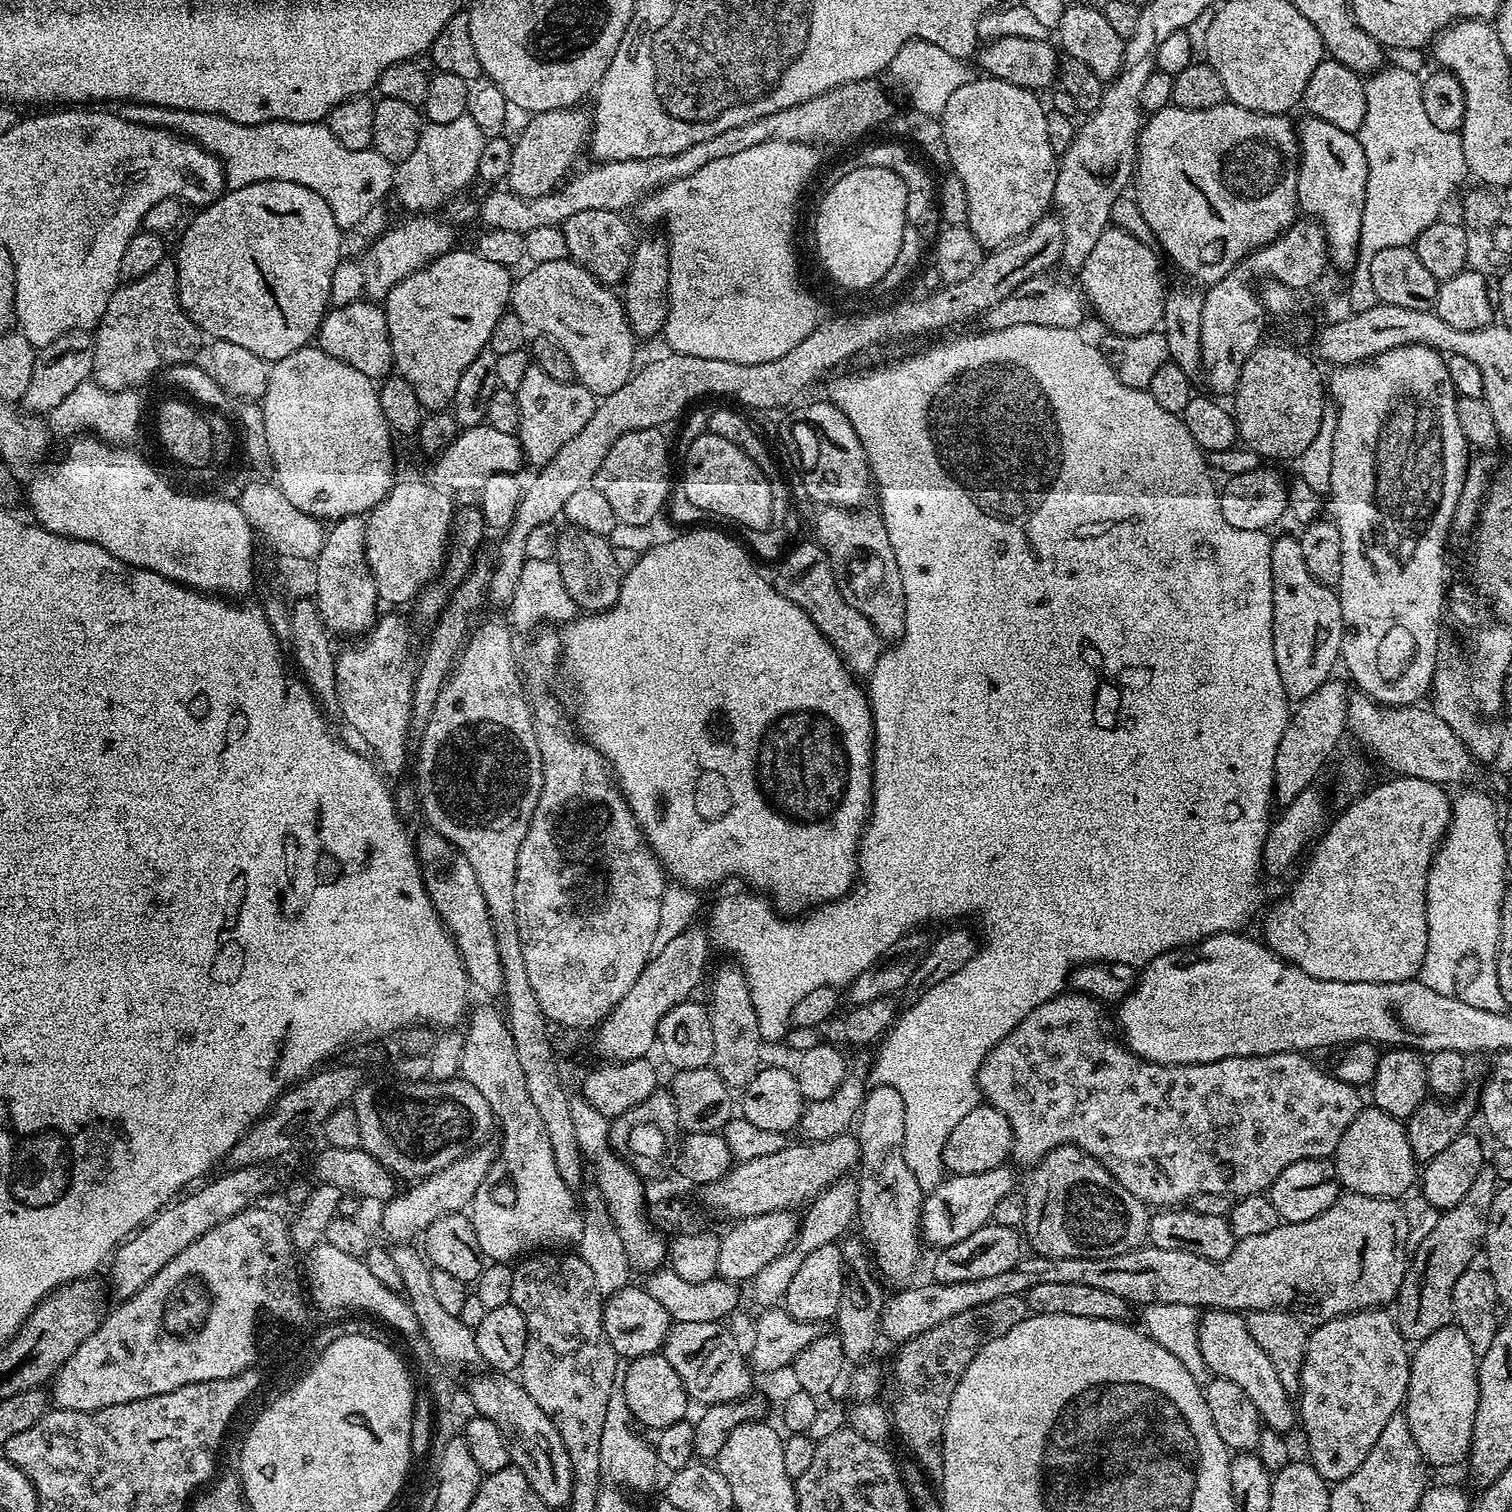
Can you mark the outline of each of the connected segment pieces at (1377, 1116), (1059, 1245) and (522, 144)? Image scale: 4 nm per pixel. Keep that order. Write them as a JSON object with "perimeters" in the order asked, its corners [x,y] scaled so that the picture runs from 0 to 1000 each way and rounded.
{"perimeters":[[[[909,731],[903,732],[894,740],[888,755],[885,755],[882,769],[887,784],[901,791],[926,792],[938,780],[938,769],[933,761],[931,745]]],[[[703,757],[692,763],[688,769],[682,773],[683,781],[680,783],[680,788],[677,789],[677,792],[677,809],[676,810],[677,817],[683,822],[682,827],[687,831],[694,831],[694,832],[737,832],[737,829],[745,829],[747,827],[755,825],[759,819],[759,808],[761,806],[760,797],[757,796],[745,784],[742,784],[721,763],[718,763],[715,759],[711,759],[710,757]]],[[[384,70],[370,71],[354,75],[350,79],[352,80],[345,86],[344,91],[341,91],[339,97],[337,112],[335,117],[335,126],[349,132],[368,126],[371,120],[379,113],[378,108],[388,101],[390,95],[392,77],[385,72]]]]}

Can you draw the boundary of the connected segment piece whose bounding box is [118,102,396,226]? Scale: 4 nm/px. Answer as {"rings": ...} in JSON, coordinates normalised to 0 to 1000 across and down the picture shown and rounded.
{"rings":[[[82,67],[78,76],[83,81],[100,85],[109,85],[122,90],[145,104],[148,110],[148,118],[151,125],[165,123],[168,120],[183,119],[197,120],[208,126],[217,134],[222,146],[233,146],[236,149],[260,126],[262,112],[247,97],[242,99],[229,99],[214,81],[173,81],[161,82],[147,75],[126,74],[101,69]]]}

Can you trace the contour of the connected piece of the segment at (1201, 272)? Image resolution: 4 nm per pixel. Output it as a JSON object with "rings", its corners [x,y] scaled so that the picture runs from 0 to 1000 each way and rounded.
{"rings":[[[810,67],[803,70],[800,73],[784,73],[773,70],[761,75],[756,80],[753,89],[753,103],[750,108],[750,124],[751,127],[750,132],[755,139],[761,152],[764,156],[764,161],[770,163],[769,169],[776,172],[782,179],[791,185],[799,185],[804,187],[814,180],[820,173],[824,171],[827,167],[835,164],[837,161],[841,161],[846,156],[858,145],[858,136],[857,129],[858,128],[858,115],[860,114],[860,91],[856,81],[852,80],[851,76],[837,75],[824,73],[821,70],[814,67]]]}

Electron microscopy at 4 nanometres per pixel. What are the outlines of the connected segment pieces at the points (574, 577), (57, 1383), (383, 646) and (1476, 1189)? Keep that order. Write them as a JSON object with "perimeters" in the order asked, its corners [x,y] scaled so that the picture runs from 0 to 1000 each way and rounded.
{"perimeters":[[[[378,348],[375,349],[374,351],[372,350],[369,356],[367,371],[371,378],[372,385],[374,386],[374,390],[376,391],[382,403],[391,406],[405,402],[411,392],[413,377],[407,370],[407,362],[403,360],[404,358],[401,355]]],[[[167,798],[155,803],[155,806],[149,806],[149,808],[147,808],[144,811],[142,811],[142,813],[134,816],[134,819],[131,819],[131,821],[126,821],[126,824],[123,824],[123,827],[120,827],[120,829],[118,829],[118,832],[110,835],[110,837],[107,837],[107,840],[104,840],[104,843],[102,843],[102,845],[99,845],[99,848],[97,848],[97,851],[94,851],[94,853],[91,853],[91,856],[89,856],[85,860],[79,860],[76,863],[77,865],[72,870],[71,868],[67,872],[66,876],[63,878],[63,881],[60,882],[60,885],[57,885],[52,890],[52,893],[49,893],[49,896],[46,896],[46,898],[44,898],[42,903],[34,911],[33,913],[34,928],[36,931],[50,934],[62,934],[67,933],[70,930],[78,930],[104,922],[112,922],[112,919],[118,919],[118,917],[126,917],[128,914],[150,913],[150,909],[155,907],[157,905],[161,905],[167,897],[167,870],[169,870],[171,866],[175,867],[177,870],[190,870],[190,873],[197,872],[199,868],[198,862],[202,857],[200,853],[200,844],[199,842],[198,844],[196,837],[197,829],[193,823],[191,808],[187,807],[184,802],[179,802],[177,799],[171,798]]],[[[252,407],[236,425],[231,426],[233,426],[231,429],[224,429],[222,435],[224,473],[228,473],[228,478],[249,497],[248,502],[251,507],[257,514],[265,513],[267,511],[267,507],[269,505],[271,507],[271,505],[270,481],[272,475],[272,455],[275,453],[276,445],[276,434],[272,432],[272,415],[265,407]]],[[[982,770],[966,795],[956,800],[946,816],[936,823],[926,855],[922,860],[922,870],[929,887],[938,888],[948,882],[948,880],[954,880],[960,875],[962,848],[973,838],[975,831],[978,831],[981,825],[985,798],[991,783],[989,774]]]]}

